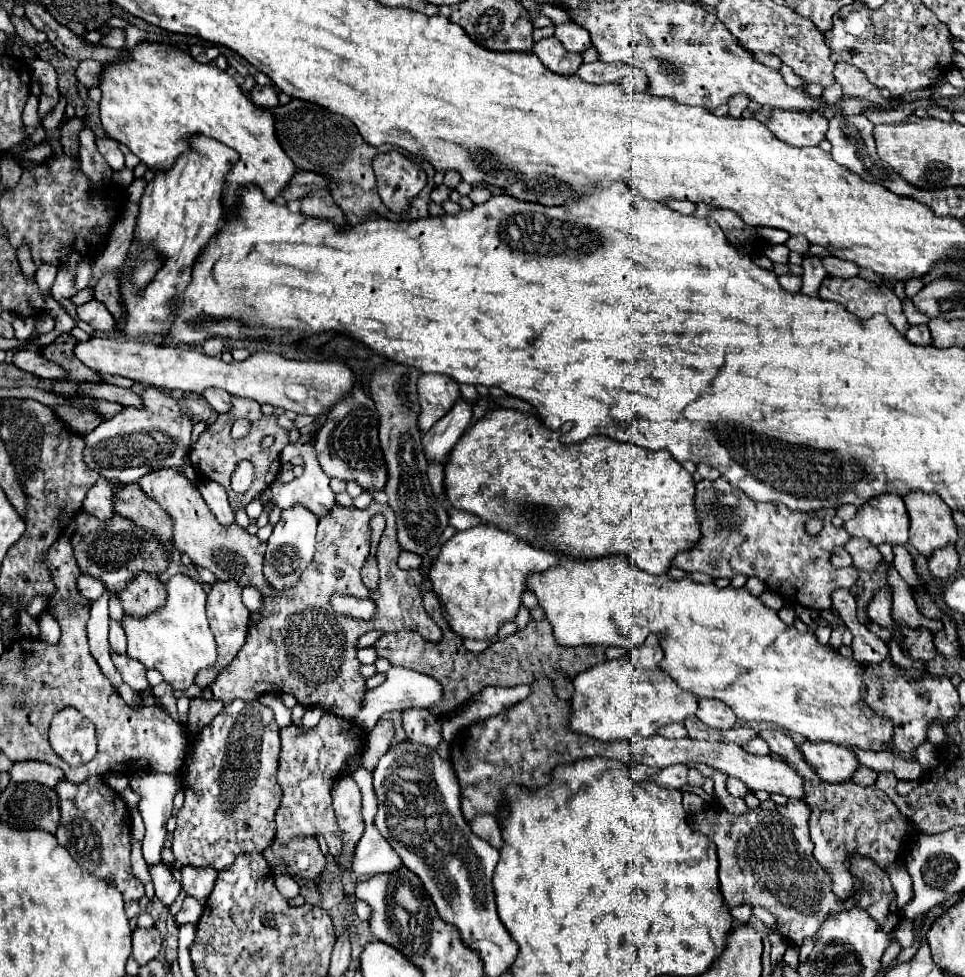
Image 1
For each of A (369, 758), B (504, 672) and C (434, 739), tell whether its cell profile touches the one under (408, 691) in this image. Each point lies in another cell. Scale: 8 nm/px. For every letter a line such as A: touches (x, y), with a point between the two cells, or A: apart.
A: touches (374, 726)
B: touches (428, 676)
C: touches (414, 706)

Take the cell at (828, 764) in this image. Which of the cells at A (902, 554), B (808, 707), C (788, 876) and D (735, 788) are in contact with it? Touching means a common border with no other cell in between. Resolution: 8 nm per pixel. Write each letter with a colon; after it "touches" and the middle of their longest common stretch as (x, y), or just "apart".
A: apart
B: touches (829, 743)
C: apart
D: apart

